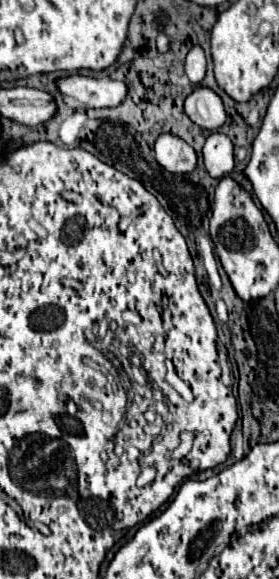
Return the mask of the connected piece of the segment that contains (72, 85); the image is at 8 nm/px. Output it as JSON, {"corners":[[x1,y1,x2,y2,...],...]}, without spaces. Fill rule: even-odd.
{"corners":[[69,76,57,80,61,94,79,100,89,108,115,108,127,98,127,84,111,78]]}

